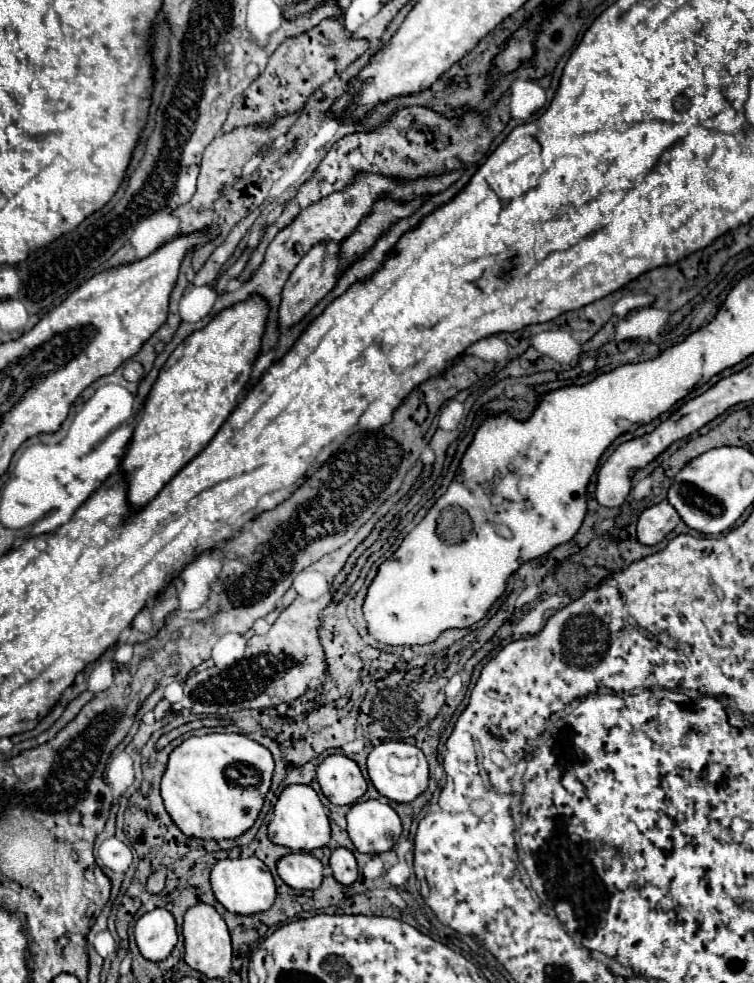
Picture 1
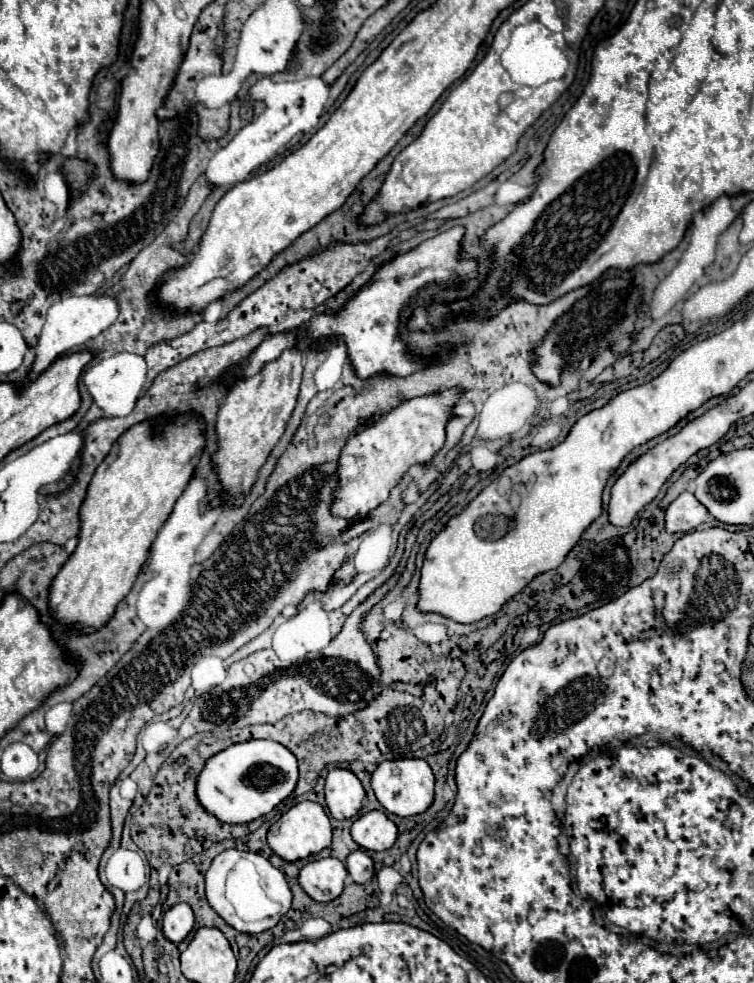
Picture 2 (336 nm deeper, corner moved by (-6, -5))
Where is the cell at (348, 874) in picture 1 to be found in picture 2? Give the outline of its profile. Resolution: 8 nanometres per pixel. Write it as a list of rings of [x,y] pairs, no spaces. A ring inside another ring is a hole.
[[[353,851],[345,865],[355,883],[367,883],[373,877],[373,861],[365,851]]]

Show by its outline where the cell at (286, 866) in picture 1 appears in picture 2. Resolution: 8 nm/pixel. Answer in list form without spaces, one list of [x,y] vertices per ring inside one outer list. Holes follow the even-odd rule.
[[[325,857],[309,861],[299,871],[299,885],[315,901],[333,901],[341,895],[345,877],[345,865],[335,857]]]

